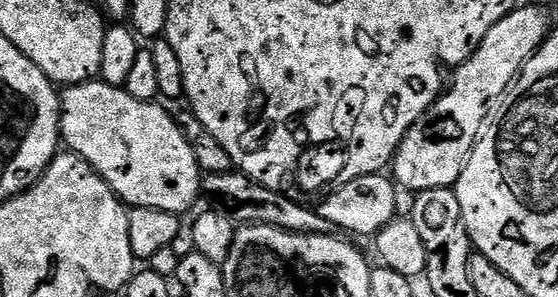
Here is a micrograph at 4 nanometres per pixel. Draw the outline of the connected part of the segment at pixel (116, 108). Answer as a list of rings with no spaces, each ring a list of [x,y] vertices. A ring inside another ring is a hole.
[[[101,79],[87,84],[71,84],[61,93],[62,117],[58,120],[60,140],[69,151],[88,162],[106,180],[118,199],[130,208],[151,208],[183,214],[200,200],[203,172],[198,169],[196,154],[184,138],[178,121],[169,116],[158,102],[140,102],[126,92],[125,87],[113,88]]]

